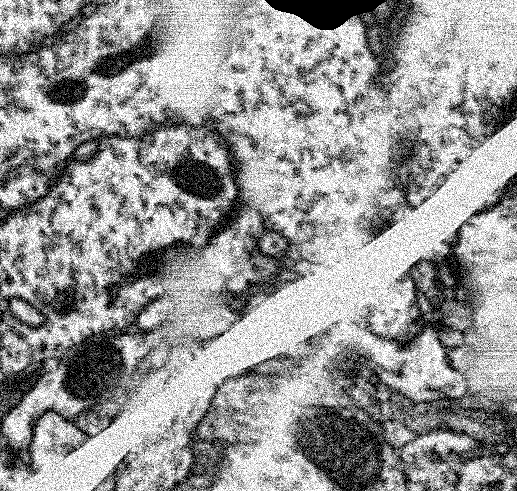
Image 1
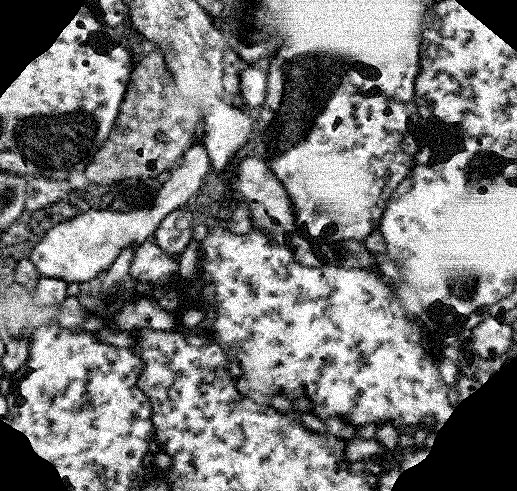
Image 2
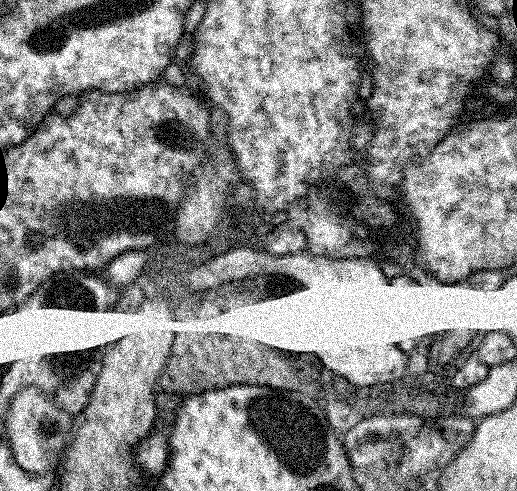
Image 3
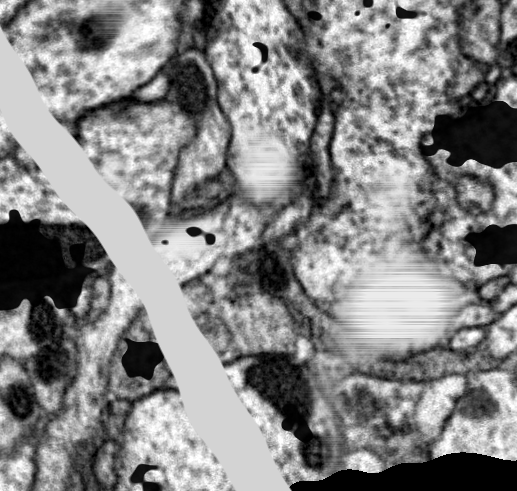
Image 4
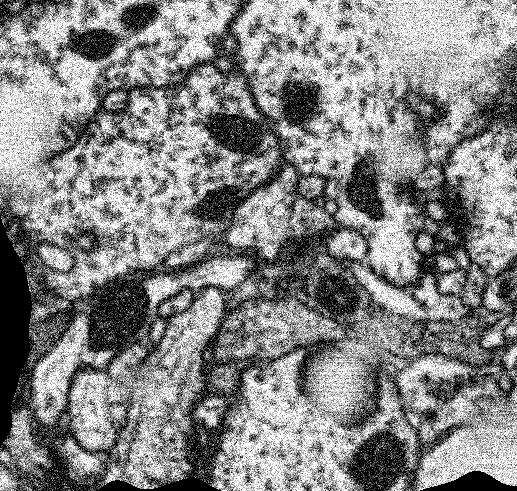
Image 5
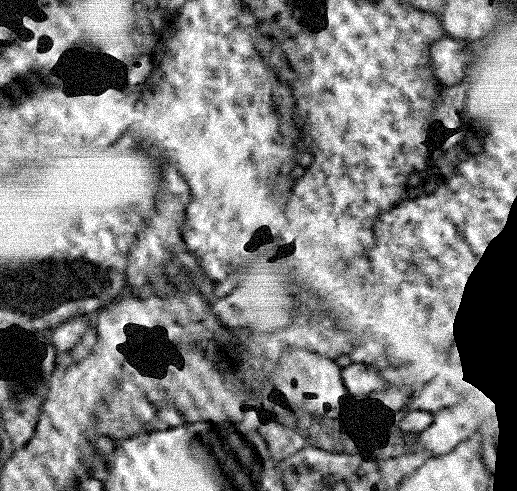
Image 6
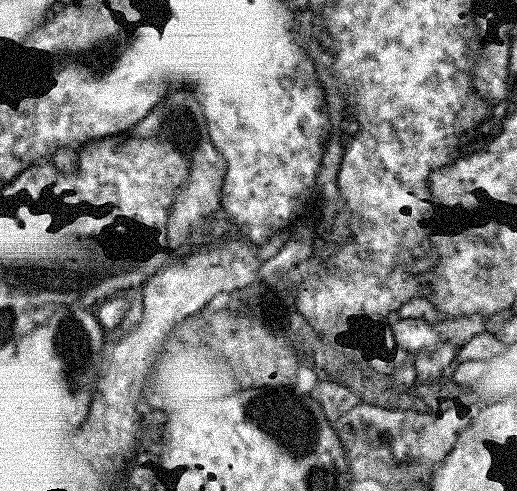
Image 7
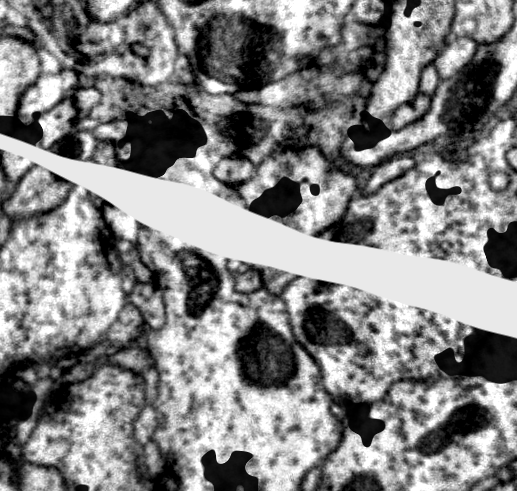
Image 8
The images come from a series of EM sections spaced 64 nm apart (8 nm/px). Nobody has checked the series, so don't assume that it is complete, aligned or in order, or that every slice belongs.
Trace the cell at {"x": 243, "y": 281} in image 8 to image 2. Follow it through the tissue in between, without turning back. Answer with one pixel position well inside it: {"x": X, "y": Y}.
{"x": 238, "y": 222}

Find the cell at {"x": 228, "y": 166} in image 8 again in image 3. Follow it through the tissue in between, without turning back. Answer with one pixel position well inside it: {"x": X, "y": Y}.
{"x": 284, "y": 239}

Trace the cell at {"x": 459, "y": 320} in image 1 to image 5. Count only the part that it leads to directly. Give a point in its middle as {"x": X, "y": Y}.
{"x": 449, "y": 233}

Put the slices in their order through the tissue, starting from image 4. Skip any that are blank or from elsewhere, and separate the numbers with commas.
4, 7, 6, 2, 3, 1, 5, 8

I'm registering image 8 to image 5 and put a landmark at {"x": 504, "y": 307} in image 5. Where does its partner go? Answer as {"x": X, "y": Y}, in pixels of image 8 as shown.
{"x": 72, "y": 132}

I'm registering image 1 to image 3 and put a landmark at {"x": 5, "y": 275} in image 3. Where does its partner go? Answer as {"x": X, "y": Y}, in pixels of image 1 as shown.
{"x": 35, "y": 340}

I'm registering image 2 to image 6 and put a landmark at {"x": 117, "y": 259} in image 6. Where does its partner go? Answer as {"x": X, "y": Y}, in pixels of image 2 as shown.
{"x": 287, "y": 165}

